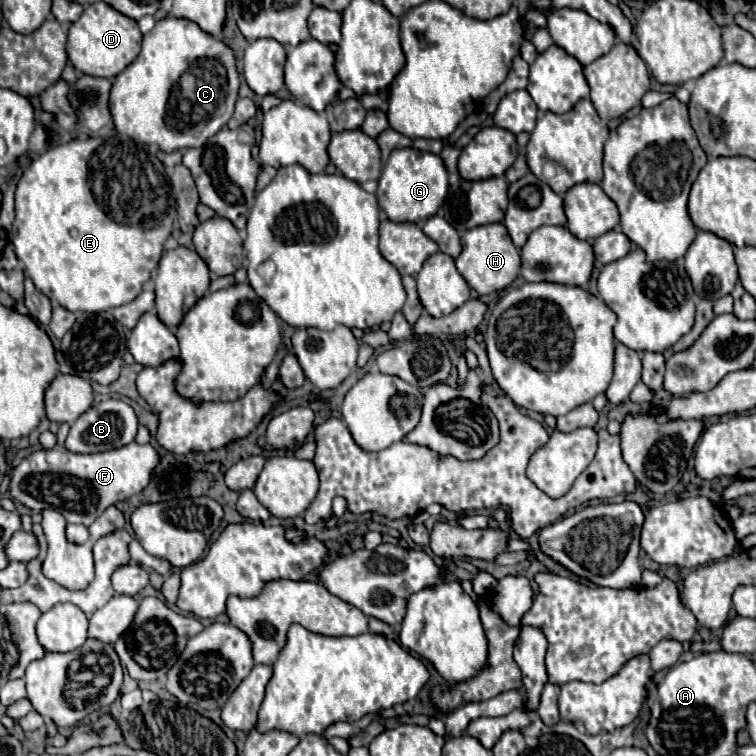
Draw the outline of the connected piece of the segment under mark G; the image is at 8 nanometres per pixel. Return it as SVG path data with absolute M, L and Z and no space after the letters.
M416 148L394 150L382 170L378 184L378 204L392 222L422 224L430 216L436 216L442 200L448 194L448 170L438 154L422 152Z

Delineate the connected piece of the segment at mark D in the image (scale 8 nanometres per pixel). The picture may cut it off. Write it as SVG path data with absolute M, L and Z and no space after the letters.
M96 2L86 6L84 14L70 26L66 52L68 60L80 74L114 78L136 60L140 44L142 44L142 32L138 30L138 24L132 18L120 14L106 2Z

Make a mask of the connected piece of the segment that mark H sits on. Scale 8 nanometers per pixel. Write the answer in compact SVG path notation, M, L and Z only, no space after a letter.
M486 224L468 230L462 236L462 254L456 258L456 268L464 276L470 288L474 288L480 296L506 290L518 276L520 270L520 252L512 244L504 224Z

